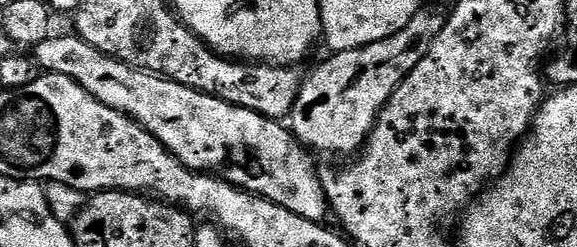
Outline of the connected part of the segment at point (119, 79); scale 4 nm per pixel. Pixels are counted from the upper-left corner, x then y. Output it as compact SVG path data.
M71 31L64 37L52 35L45 38L41 44L34 46L33 56L35 64L43 73L65 75L73 79L98 101L105 103L105 107L113 107L118 113L124 113L126 117L141 123L141 127L145 127L185 167L196 173L218 175L230 185L244 189L246 193L254 193L256 197L277 203L285 207L285 211L293 211L293 215L301 215L301 219L320 223L328 220L326 217L331 213L331 204L327 202L319 169L311 163L312 154L299 144L299 140L282 120L230 105L213 95L198 93L195 89L171 81L168 77L127 65L116 57L97 51L97 47L85 43L85 39Z

